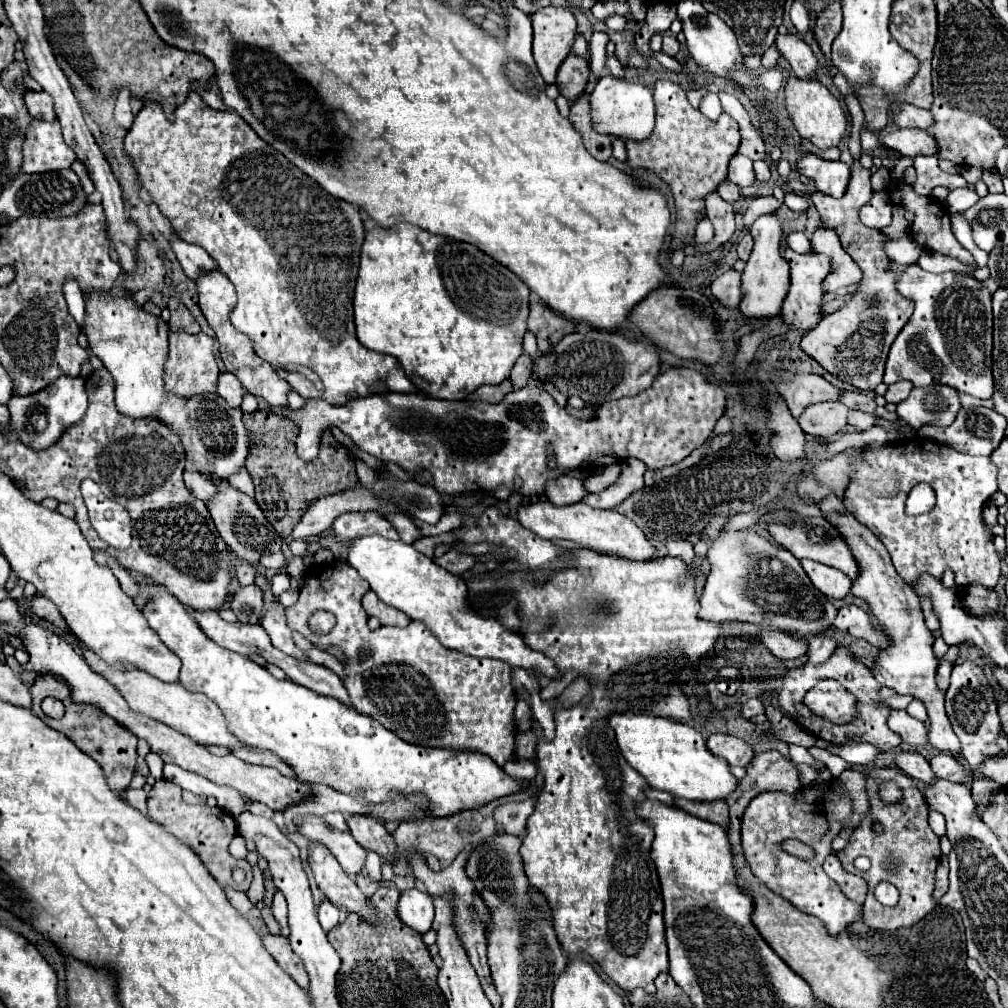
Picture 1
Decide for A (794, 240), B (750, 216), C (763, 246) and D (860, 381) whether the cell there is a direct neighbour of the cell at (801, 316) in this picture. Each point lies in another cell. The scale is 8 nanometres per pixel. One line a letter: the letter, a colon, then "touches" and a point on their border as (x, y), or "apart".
A: touches (799, 252)
B: apart
C: touches (790, 281)
D: touches (816, 326)

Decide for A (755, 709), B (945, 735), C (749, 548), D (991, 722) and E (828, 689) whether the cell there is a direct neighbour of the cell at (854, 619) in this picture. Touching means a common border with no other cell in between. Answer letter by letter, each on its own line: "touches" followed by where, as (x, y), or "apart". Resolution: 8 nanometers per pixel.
A: apart
B: touches (886, 637)
C: touches (834, 618)
D: apart
E: apart

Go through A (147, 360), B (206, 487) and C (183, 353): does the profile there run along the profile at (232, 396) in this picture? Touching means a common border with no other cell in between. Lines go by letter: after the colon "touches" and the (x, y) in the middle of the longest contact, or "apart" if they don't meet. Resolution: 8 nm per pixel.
A: touches (227, 402)
B: apart
C: touches (216, 384)

